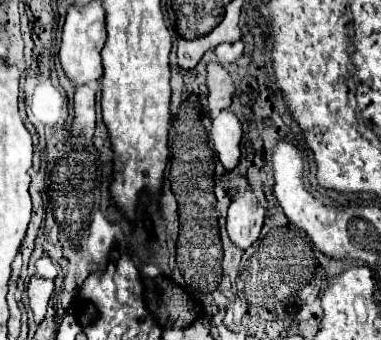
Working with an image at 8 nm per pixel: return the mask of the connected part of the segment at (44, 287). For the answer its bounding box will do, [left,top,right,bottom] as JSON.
[27,276,55,324]

